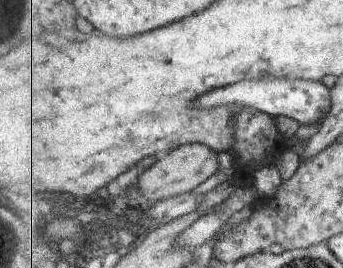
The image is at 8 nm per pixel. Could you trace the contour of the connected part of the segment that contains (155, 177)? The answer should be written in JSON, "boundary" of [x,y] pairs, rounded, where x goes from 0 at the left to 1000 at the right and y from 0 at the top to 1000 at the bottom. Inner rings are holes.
{"boundary":[[[574,534],[539,537],[493,560],[408,649],[402,687],[382,731],[385,769],[405,746],[469,750],[566,716],[638,631],[633,571],[603,537]]]}

